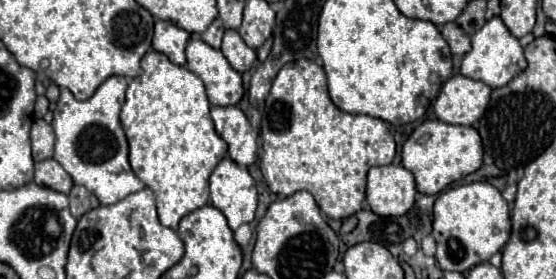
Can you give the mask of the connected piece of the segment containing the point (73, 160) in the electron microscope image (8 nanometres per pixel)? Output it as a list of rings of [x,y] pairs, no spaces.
[[[123,76],[107,78],[97,92],[87,100],[75,100],[69,90],[61,90],[57,108],[53,112],[55,130],[55,160],[69,172],[75,184],[85,186],[97,196],[101,204],[115,204],[125,196],[139,192],[145,184],[137,184],[137,176],[129,164],[129,144],[119,120],[125,102],[127,80]]]

